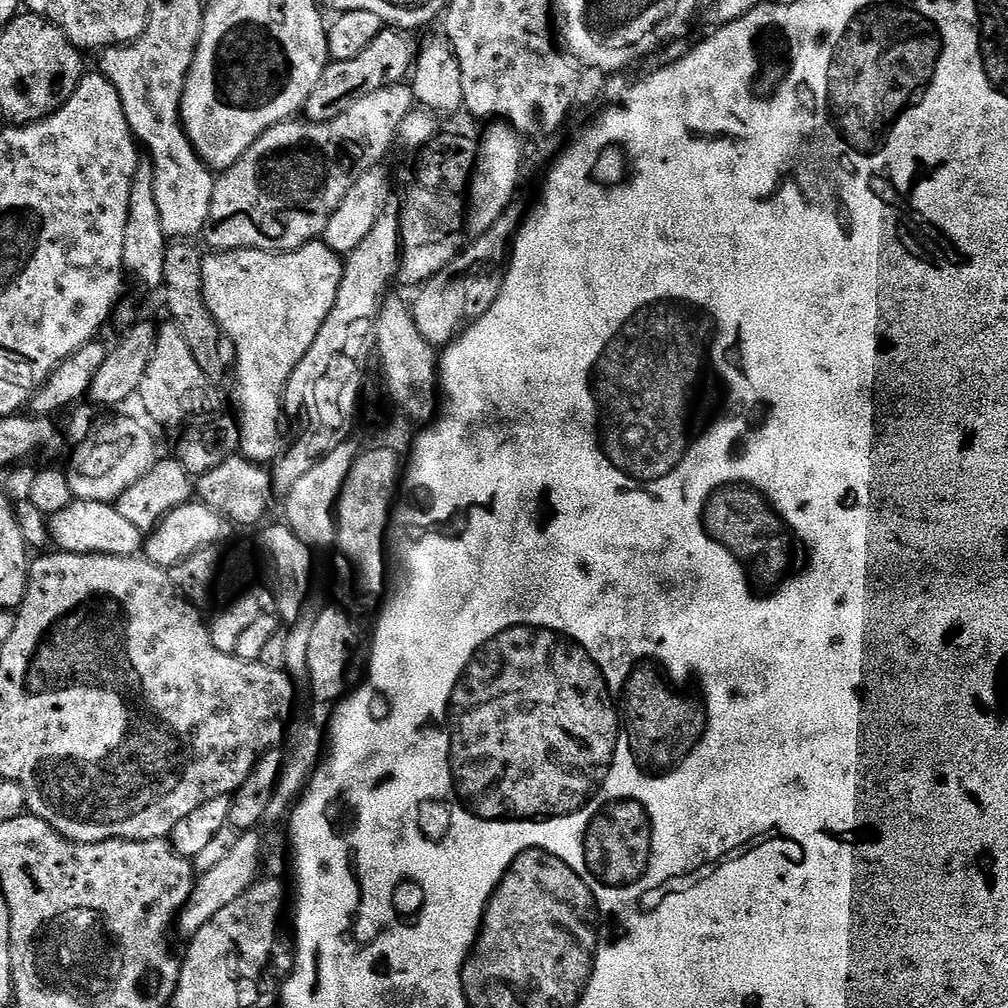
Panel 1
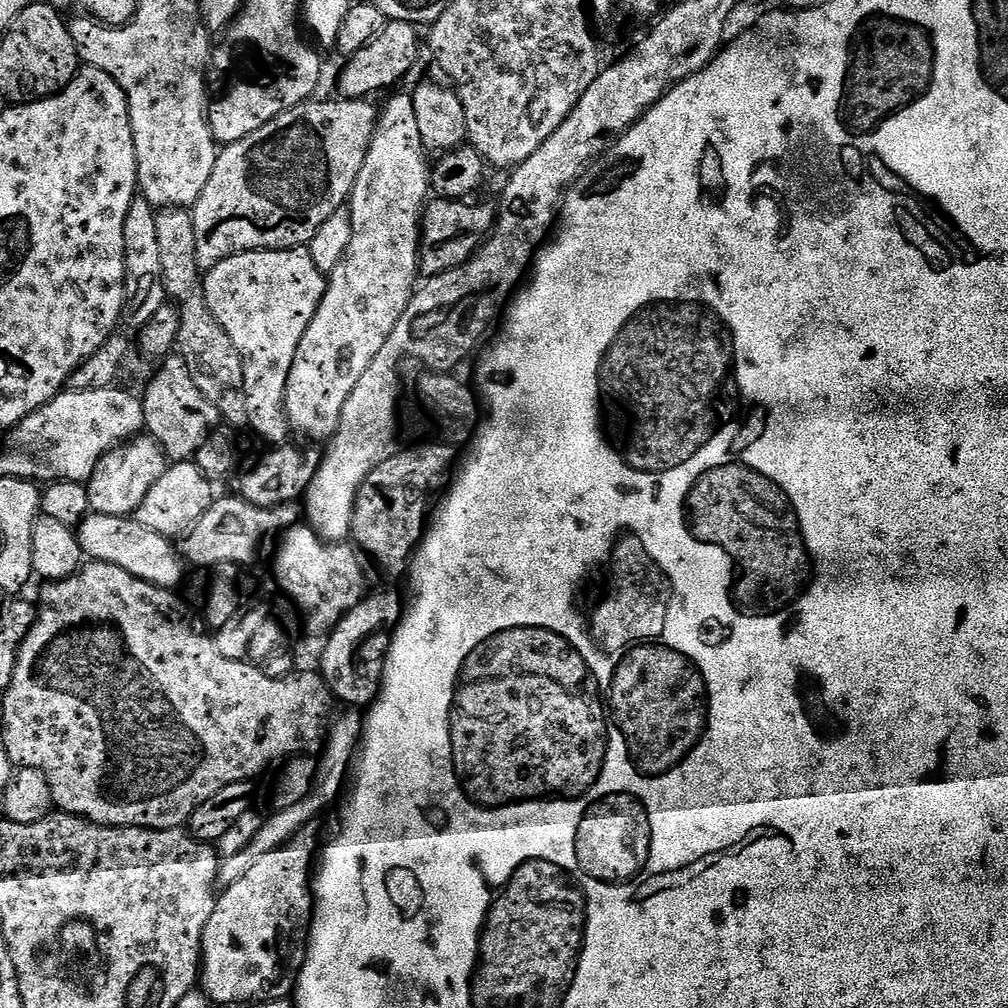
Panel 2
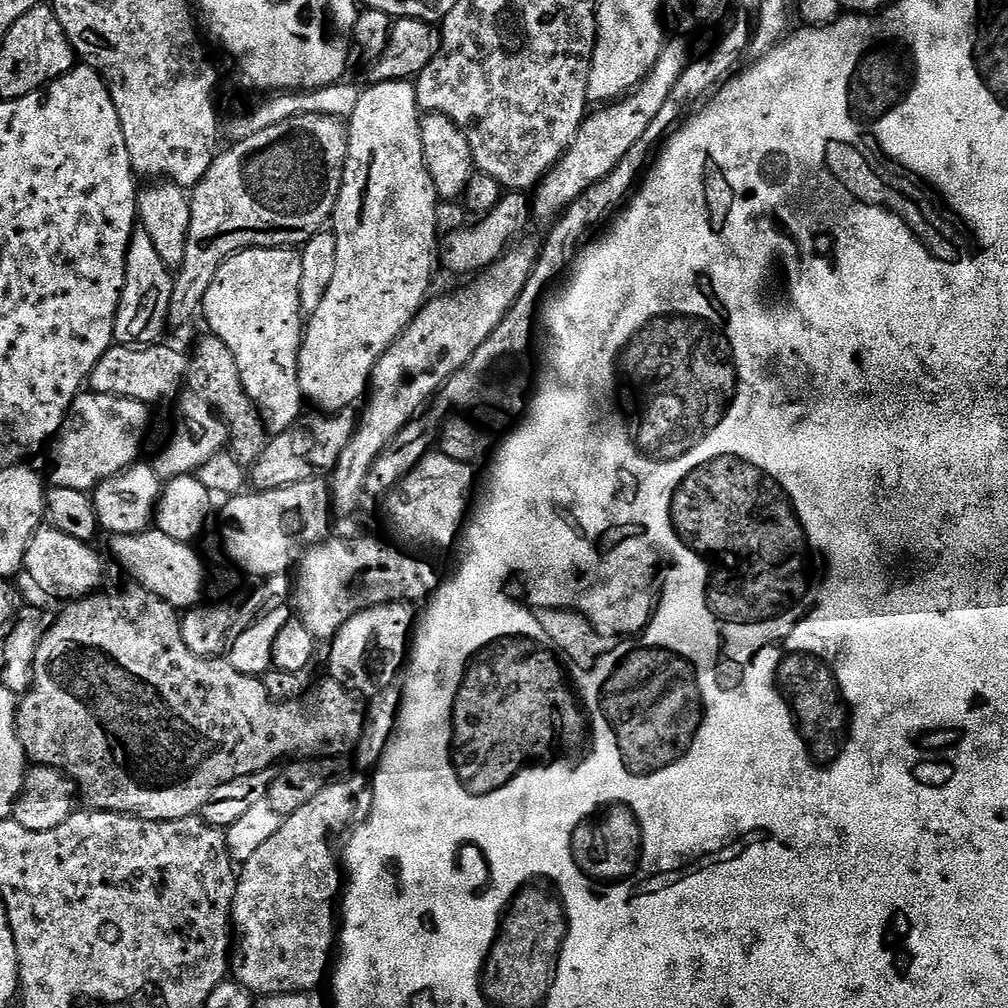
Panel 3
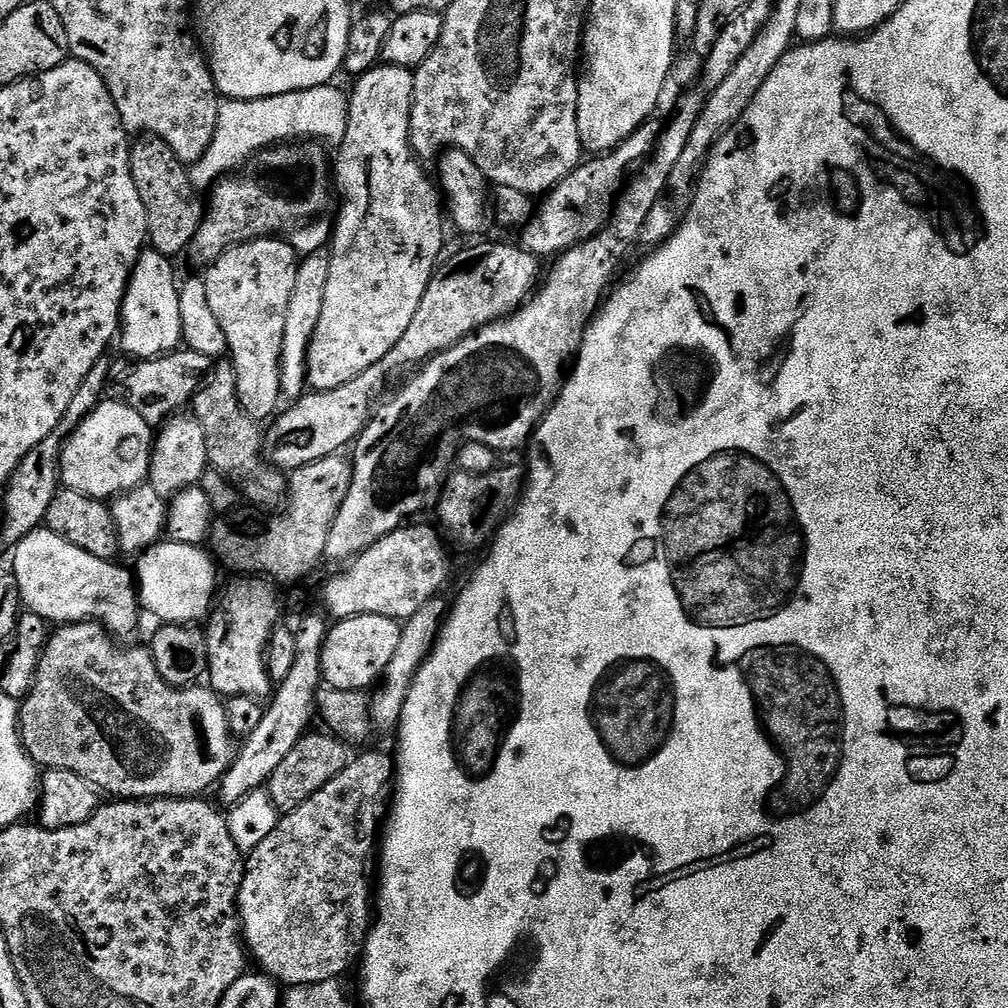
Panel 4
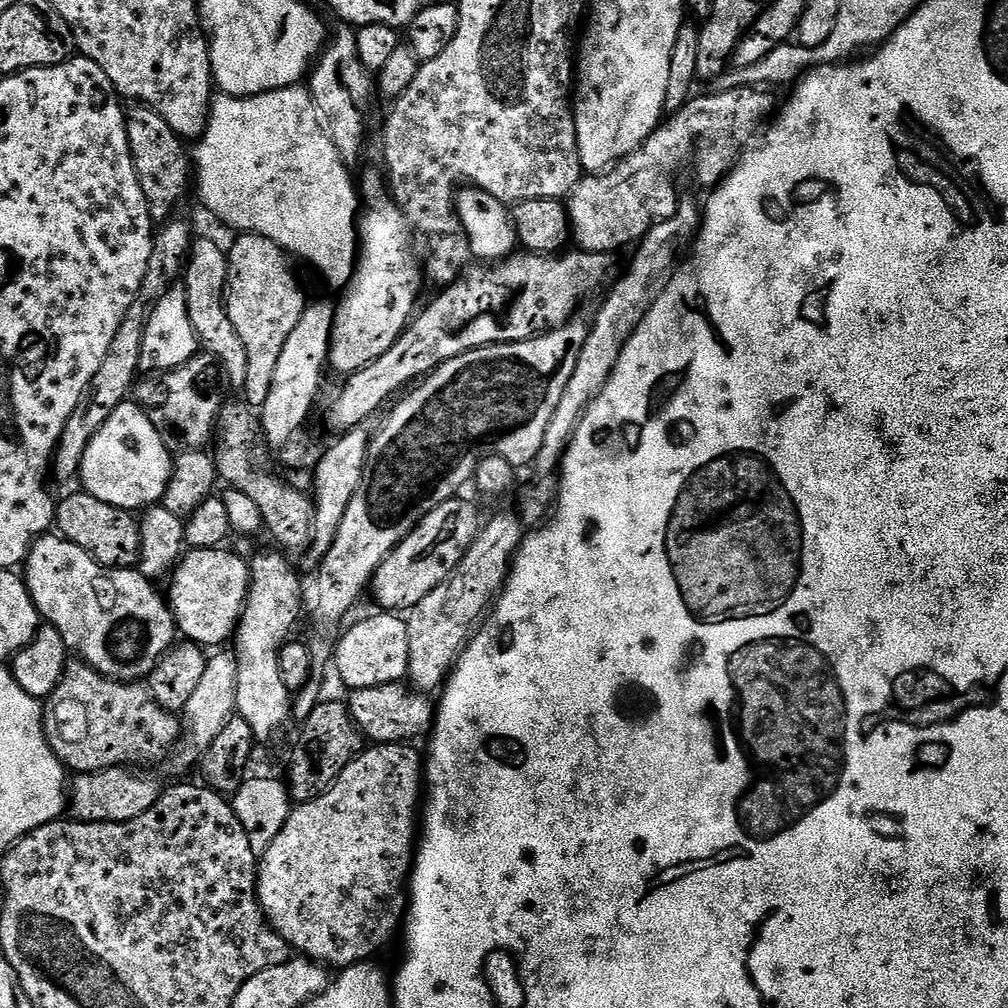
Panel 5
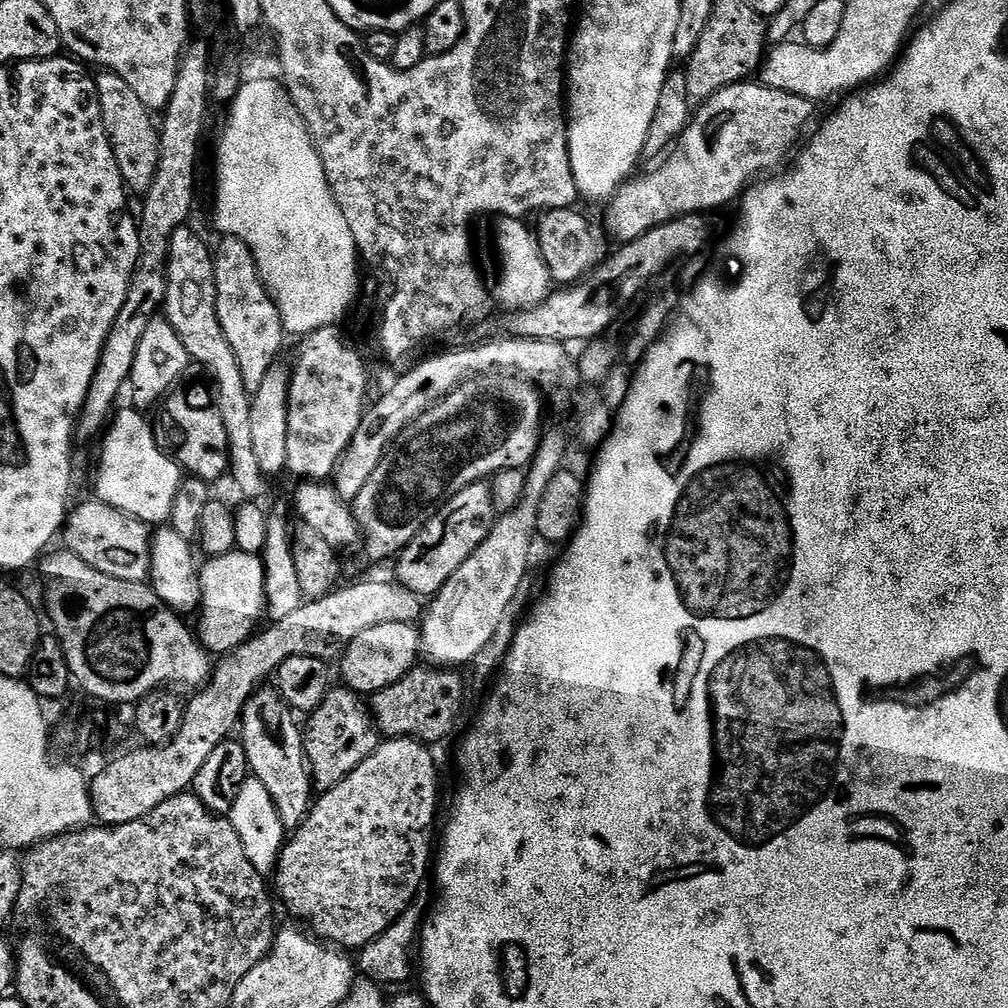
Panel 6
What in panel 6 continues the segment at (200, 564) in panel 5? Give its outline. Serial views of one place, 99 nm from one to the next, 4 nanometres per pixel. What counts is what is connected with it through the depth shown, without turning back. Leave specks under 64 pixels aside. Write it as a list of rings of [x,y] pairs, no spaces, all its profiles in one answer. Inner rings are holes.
[[[233,550],[221,556],[205,559],[199,573],[202,598],[198,613],[198,639],[209,653],[233,652],[256,635],[261,627],[260,619],[263,621],[266,616],[268,603],[263,559],[254,554]]]

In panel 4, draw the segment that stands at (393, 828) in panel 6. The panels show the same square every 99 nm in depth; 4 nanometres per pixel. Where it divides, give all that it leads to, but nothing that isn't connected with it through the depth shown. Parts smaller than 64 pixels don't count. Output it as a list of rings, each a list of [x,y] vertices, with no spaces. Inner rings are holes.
[[[364,752],[361,756],[353,755],[348,764],[338,775],[314,798],[306,798],[302,806],[293,812],[285,812],[276,821],[276,828],[270,830],[267,838],[258,842],[258,846],[247,857],[244,865],[244,882],[240,887],[240,922],[244,933],[244,942],[251,959],[260,963],[259,971],[263,975],[284,986],[297,988],[303,984],[317,984],[340,980],[343,972],[353,971],[354,965],[361,959],[364,941],[368,939],[368,929],[374,919],[374,857],[378,852],[378,828],[376,823],[383,821],[386,816],[386,805],[390,800],[390,789],[394,784],[394,760],[384,752]]]

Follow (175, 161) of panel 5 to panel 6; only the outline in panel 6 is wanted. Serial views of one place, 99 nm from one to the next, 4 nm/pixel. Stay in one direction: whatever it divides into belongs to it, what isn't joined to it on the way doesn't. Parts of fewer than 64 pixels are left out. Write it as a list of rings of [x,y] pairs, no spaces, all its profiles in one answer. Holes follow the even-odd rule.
[[[101,71],[99,75],[95,77],[98,102],[102,106],[102,118],[114,158],[118,162],[118,170],[122,170],[125,185],[133,193],[147,193],[154,182],[160,157],[160,129],[157,121],[152,121],[153,113],[144,105],[142,98],[134,94],[134,89],[124,79],[118,78],[118,74]]]

